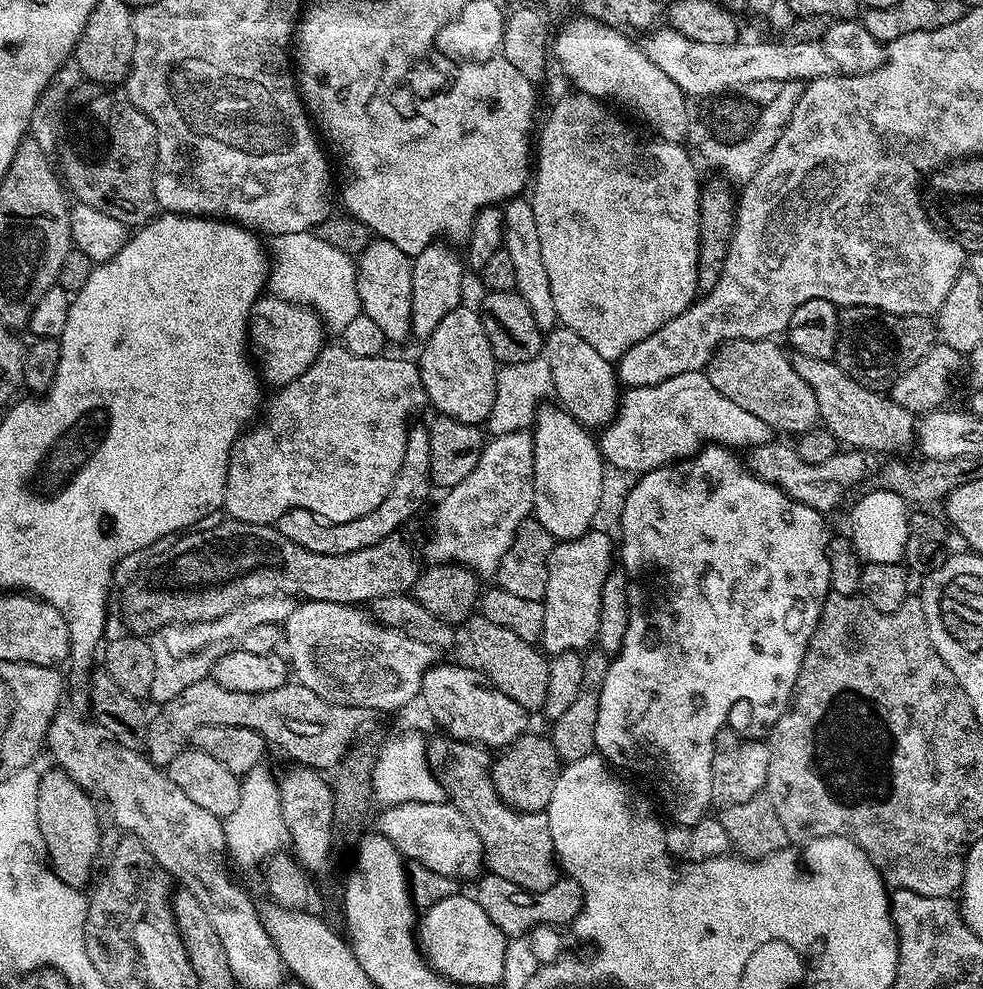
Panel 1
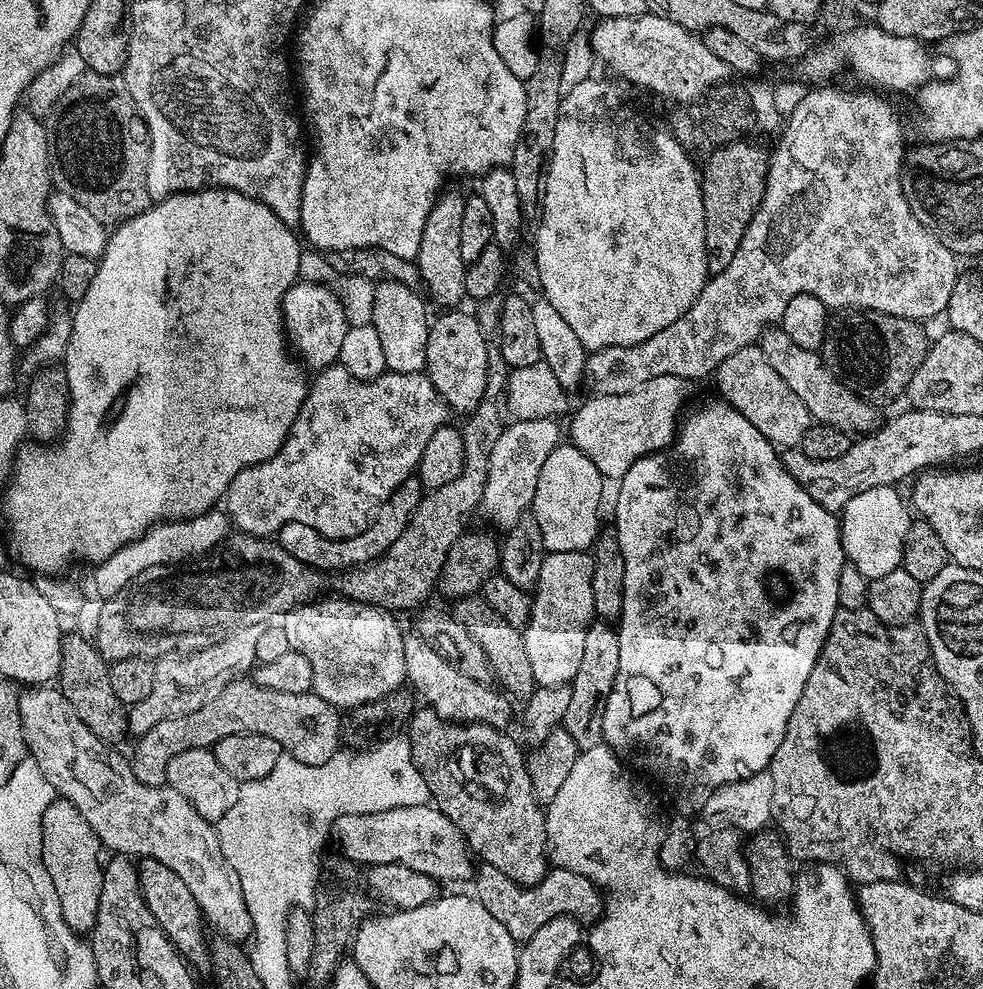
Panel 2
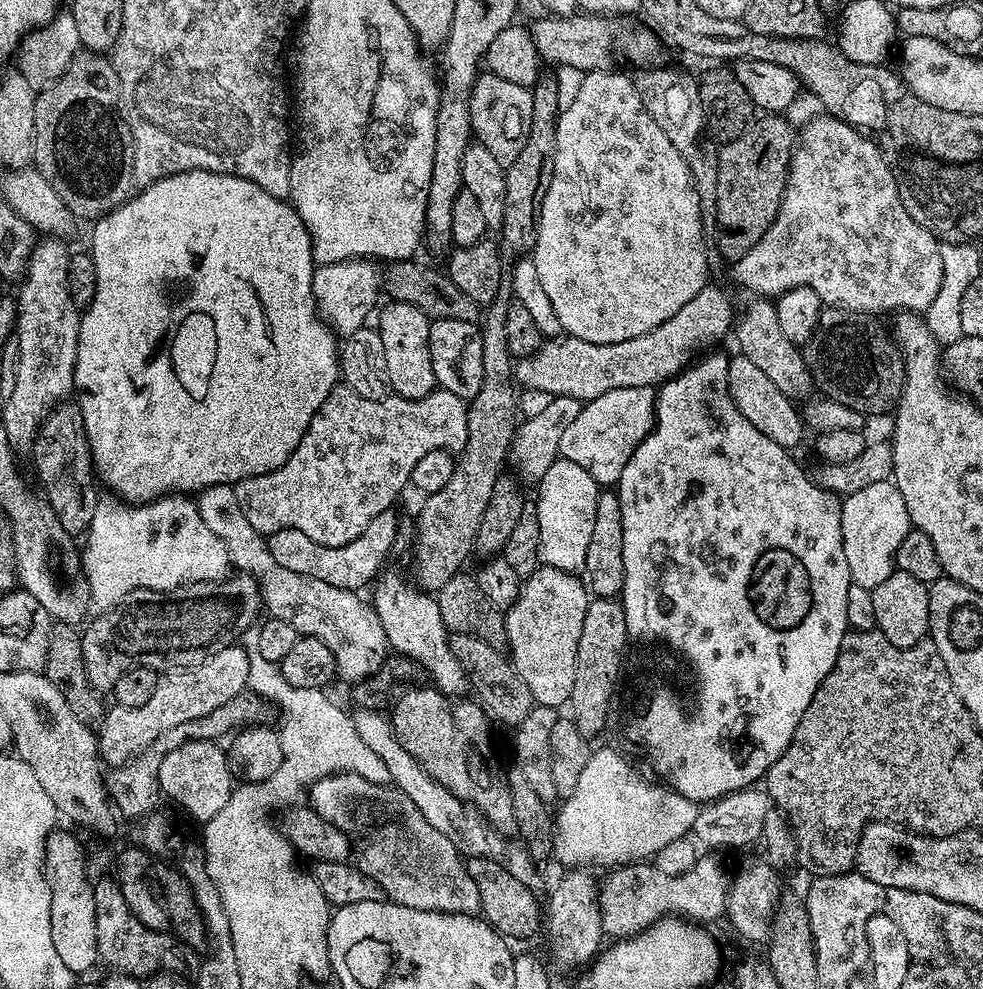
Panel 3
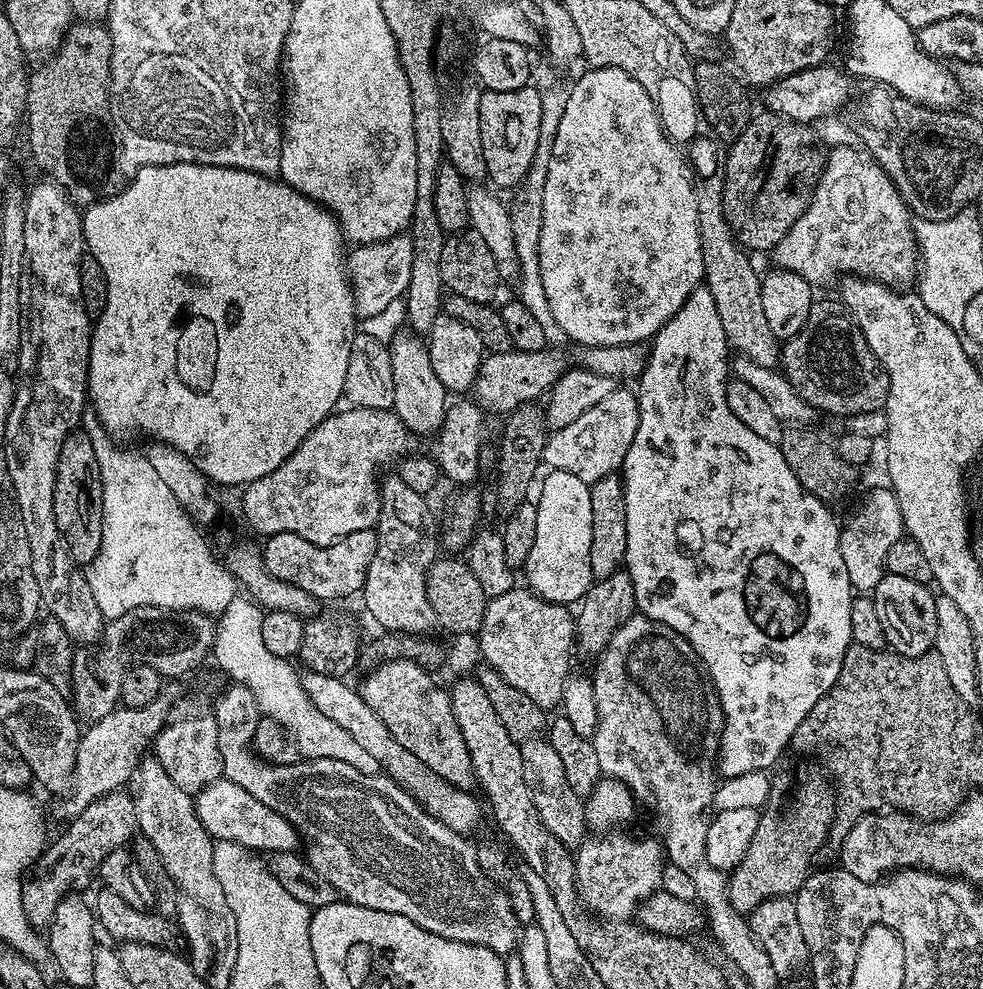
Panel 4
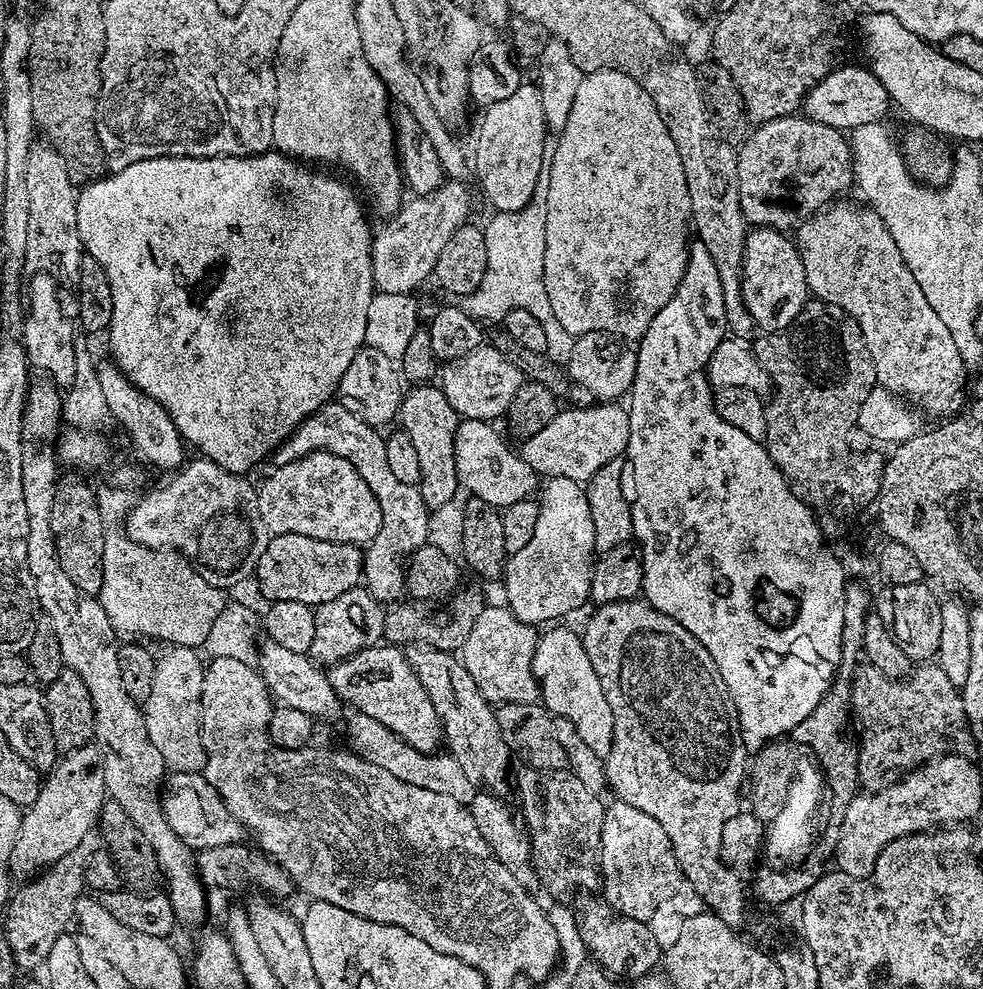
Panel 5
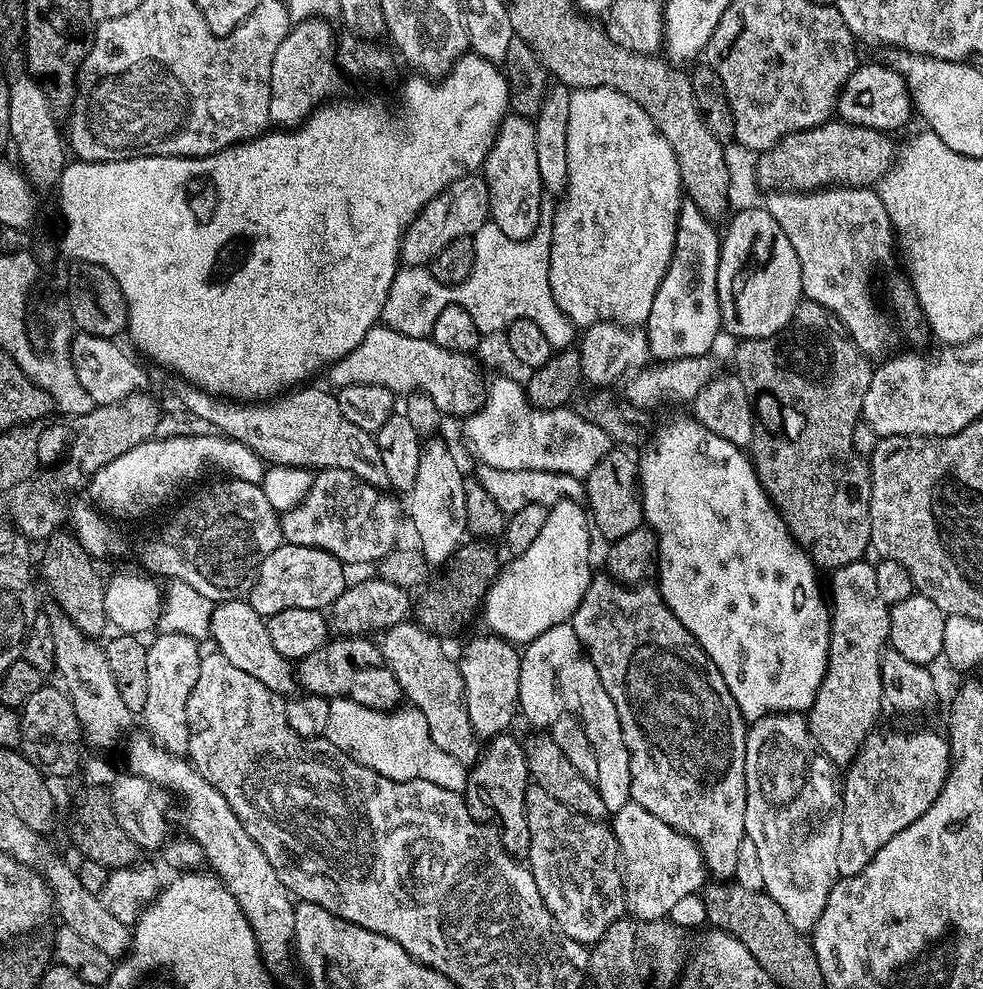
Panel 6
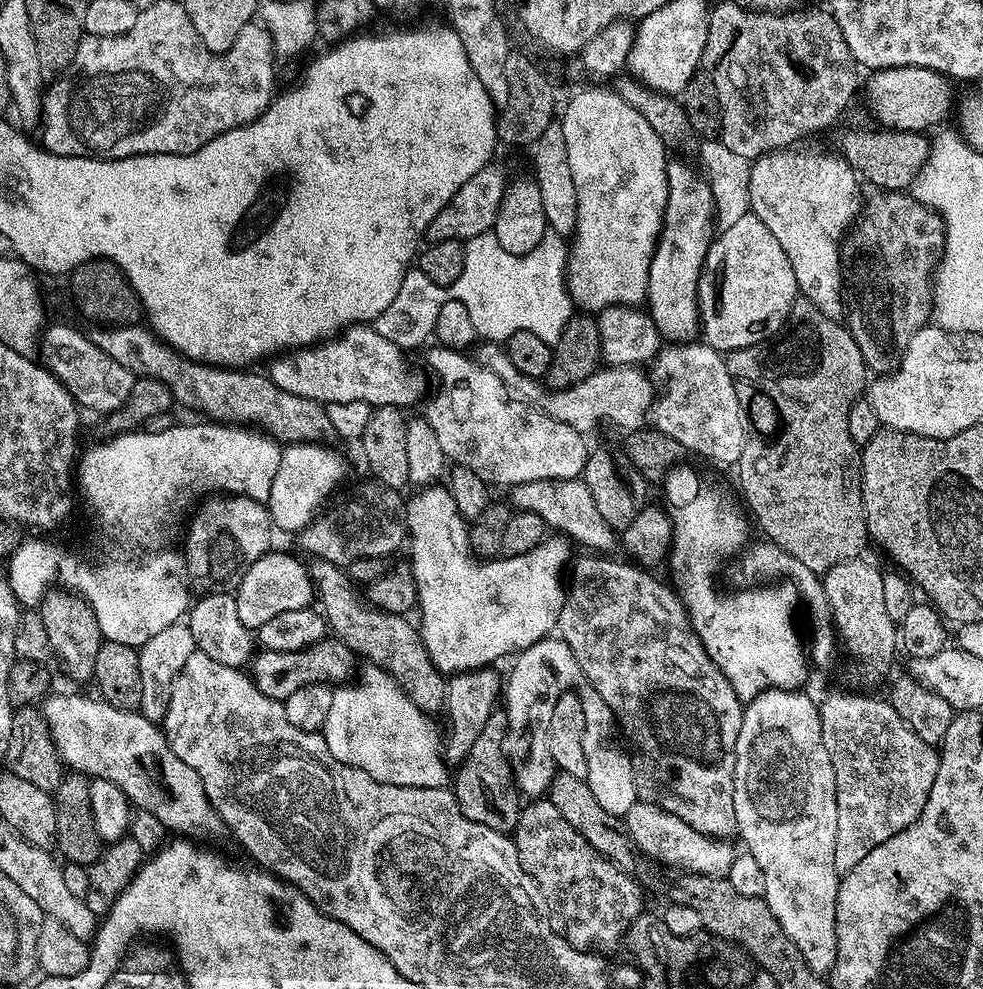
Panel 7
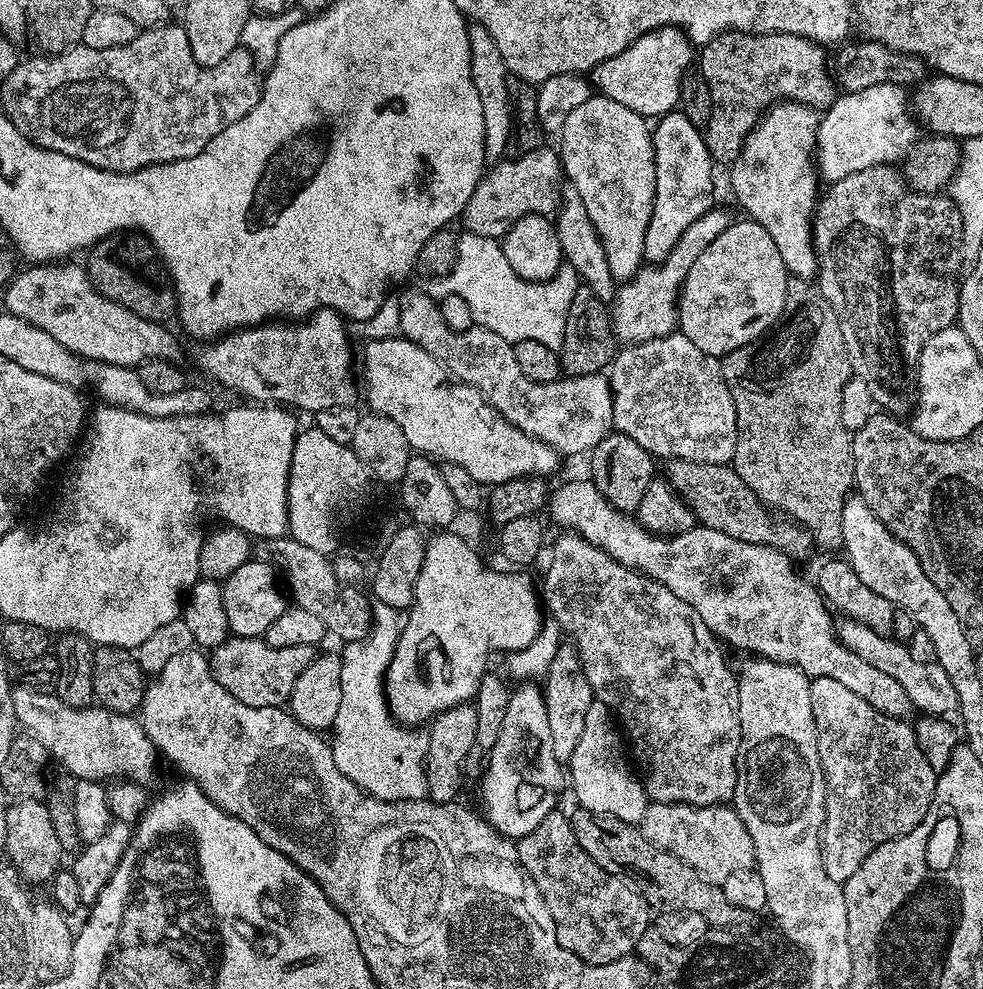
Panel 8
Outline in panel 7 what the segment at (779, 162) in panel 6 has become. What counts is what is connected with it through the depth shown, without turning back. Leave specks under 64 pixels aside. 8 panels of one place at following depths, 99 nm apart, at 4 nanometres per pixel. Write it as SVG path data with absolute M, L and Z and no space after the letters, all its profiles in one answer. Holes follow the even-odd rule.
M850 130L838 142L838 152L854 170L863 174L873 187L885 191L905 191L916 180L917 174L928 160L930 140L923 132L874 130Z

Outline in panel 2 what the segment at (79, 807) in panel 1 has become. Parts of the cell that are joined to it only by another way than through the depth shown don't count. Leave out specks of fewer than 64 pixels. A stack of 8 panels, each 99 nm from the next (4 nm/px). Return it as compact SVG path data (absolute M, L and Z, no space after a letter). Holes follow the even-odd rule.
M61 798L46 806L46 814L42 814L42 862L46 874L50 874L50 882L54 882L54 894L58 894L62 916L78 934L87 933L96 925L104 877L100 852L101 842L90 824L82 818L77 806Z

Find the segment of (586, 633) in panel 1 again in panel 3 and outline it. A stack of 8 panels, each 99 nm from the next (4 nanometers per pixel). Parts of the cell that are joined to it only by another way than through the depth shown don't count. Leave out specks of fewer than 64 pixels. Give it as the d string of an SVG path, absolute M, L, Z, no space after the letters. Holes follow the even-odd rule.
M541 566L521 583L518 598L503 613L507 651L516 673L530 686L536 704L560 710L571 701L578 638L582 638L582 621L586 619L589 599L585 581L579 575Z

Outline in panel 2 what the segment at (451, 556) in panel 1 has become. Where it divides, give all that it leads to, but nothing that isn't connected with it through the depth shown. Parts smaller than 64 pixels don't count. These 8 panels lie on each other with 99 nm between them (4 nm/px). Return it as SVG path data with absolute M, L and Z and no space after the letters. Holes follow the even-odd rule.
M550 417L535 418L534 421L512 420L502 434L498 434L498 442L494 442L494 450L490 450L490 470L486 474L478 512L490 523L497 524L500 530L514 526L523 512L531 509L534 490L538 490L538 474L542 474L550 450L554 450L562 440L556 423Z

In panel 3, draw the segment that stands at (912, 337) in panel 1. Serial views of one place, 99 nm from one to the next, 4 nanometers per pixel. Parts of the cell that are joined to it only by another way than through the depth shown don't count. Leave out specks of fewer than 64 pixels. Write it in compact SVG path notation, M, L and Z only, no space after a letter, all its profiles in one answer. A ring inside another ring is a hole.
M821 307L818 326L802 348L815 391L865 414L891 413L904 388L904 356L895 339L889 333L887 336L876 320L875 315L866 312Z

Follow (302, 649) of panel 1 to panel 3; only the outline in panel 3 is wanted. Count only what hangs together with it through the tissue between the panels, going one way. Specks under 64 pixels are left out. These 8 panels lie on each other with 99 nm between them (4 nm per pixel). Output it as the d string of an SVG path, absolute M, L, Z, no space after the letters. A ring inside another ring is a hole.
M233 485L203 488L194 503L198 514L202 514L202 522L222 538L231 567L251 576L260 587L260 598L269 617L290 622L300 636L313 636L324 642L330 648L330 654L334 654L336 675L341 681L359 682L375 674L390 655L390 649L386 630L382 622L378 622L375 608L365 597L364 600L360 597L363 595L278 566L270 554L267 539L246 522Z

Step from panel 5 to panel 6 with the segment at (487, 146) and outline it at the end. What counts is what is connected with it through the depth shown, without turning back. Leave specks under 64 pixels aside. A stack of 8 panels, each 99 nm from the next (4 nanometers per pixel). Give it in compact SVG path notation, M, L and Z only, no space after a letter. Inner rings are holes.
M515 114L505 116L500 127L496 129L492 149L488 152L488 156L482 165L482 175L490 194L488 210L491 223L496 224L498 230L502 230L502 234L506 234L511 240L525 240L530 238L530 234L534 234L534 230L540 221L540 201L546 196L544 183L538 174L538 157L534 147L535 129L535 123L527 116Z

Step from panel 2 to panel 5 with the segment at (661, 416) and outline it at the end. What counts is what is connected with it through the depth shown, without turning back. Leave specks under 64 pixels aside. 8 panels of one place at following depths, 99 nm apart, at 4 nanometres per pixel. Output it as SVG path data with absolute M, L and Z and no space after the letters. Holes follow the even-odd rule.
M596 402L591 406L593 408L557 411L545 428L523 441L524 461L541 477L565 476L587 482L591 476L598 474L598 470L602 470L602 466L606 466L606 462L621 459L627 453L630 438L627 407L616 402Z

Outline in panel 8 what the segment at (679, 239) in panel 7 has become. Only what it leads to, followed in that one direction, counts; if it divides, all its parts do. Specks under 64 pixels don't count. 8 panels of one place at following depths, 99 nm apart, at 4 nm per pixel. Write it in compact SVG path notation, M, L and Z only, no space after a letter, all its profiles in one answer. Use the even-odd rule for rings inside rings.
M673 110L659 117L652 128L652 149L654 150L654 178L656 193L650 226L646 226L644 243L645 261L660 264L678 246L678 238L686 234L690 222L698 222L702 214L714 207L715 194L714 161L708 153L704 133L690 122L683 112Z

